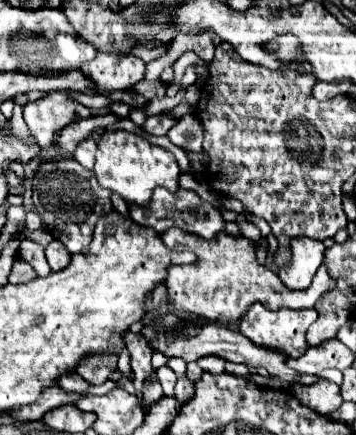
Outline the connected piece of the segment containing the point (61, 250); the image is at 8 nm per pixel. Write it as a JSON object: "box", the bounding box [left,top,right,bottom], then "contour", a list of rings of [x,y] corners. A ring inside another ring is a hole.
{"box":[46,239,70,271],"contour":[[[54,239],[46,247],[46,259],[48,259],[52,271],[60,271],[62,267],[66,267],[70,263],[70,253],[66,251],[66,247],[58,239]]]}

